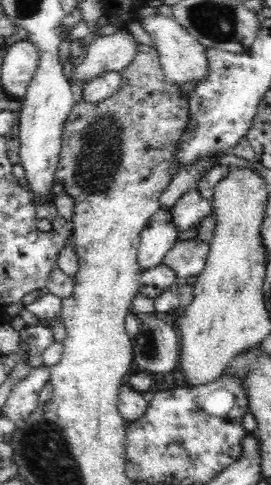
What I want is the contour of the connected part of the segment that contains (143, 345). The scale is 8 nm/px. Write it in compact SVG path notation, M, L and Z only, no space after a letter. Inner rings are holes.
M137 313L141 330L134 339L136 370L147 373L177 371L179 341L176 331L151 313Z

